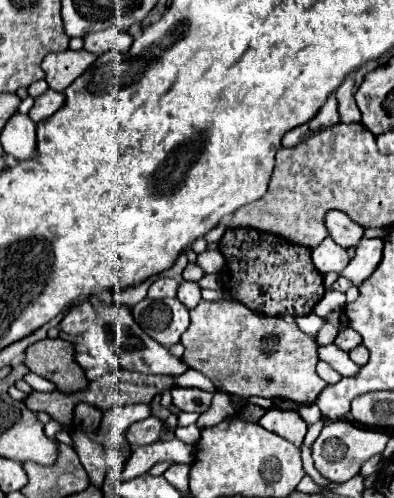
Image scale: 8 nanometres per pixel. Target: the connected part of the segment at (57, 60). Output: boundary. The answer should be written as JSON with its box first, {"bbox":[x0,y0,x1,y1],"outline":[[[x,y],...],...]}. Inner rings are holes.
{"bbox":[42,50,96,92],"outline":[[[64,50],[54,52],[42,62],[42,70],[46,72],[46,82],[52,90],[64,92],[80,74],[84,74],[92,64],[96,56],[86,50]]]}

